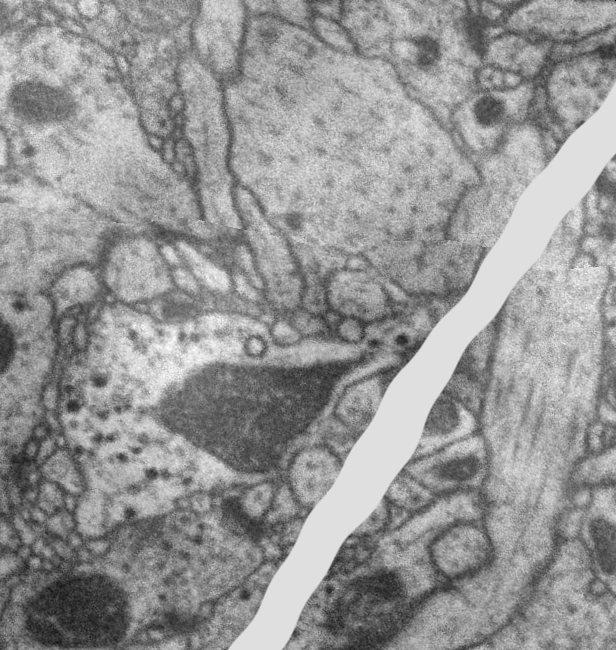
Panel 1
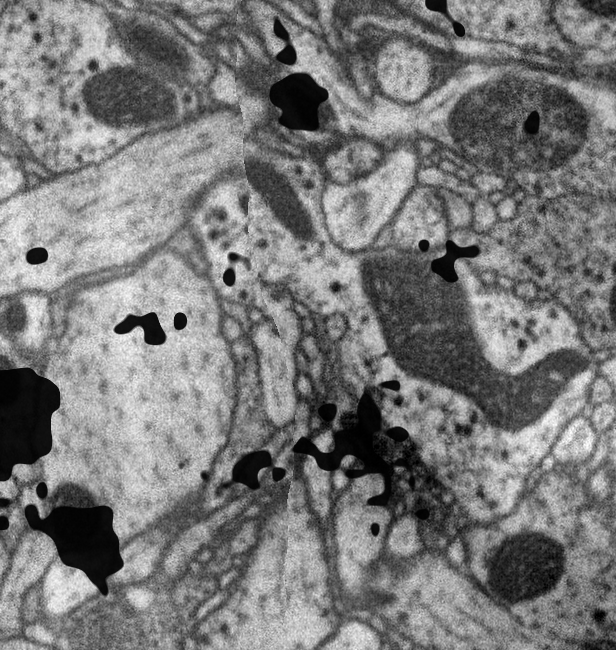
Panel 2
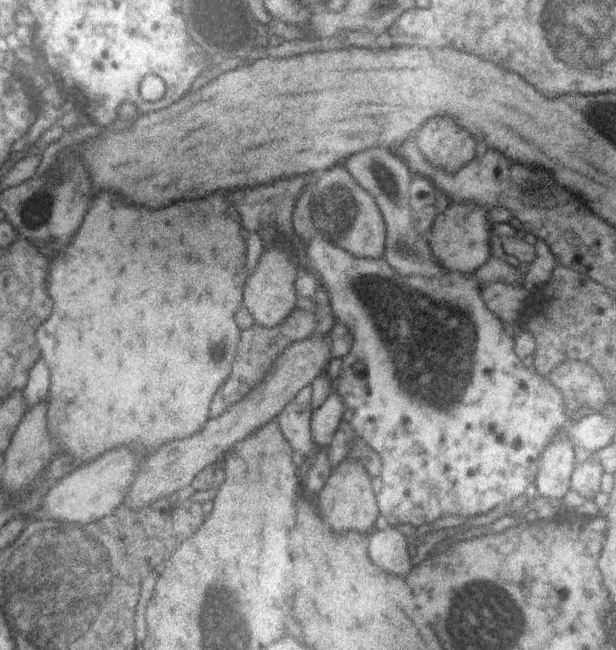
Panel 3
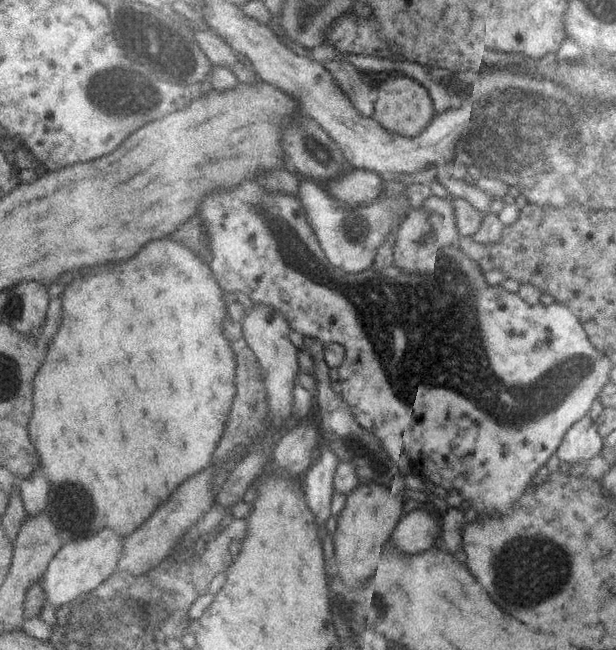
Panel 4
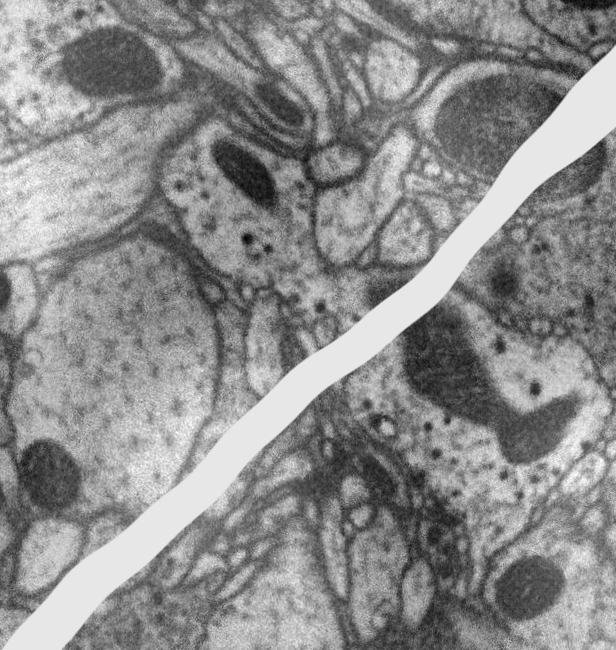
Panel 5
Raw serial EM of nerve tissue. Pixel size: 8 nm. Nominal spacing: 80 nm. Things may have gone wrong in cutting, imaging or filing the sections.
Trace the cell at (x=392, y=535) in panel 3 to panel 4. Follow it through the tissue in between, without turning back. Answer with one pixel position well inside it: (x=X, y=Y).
(x=420, y=530)

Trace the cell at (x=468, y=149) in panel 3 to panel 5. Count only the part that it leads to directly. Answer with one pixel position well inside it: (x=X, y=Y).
(x=391, y=72)

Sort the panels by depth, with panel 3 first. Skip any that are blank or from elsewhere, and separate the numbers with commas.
3, 1, 4, 2, 5

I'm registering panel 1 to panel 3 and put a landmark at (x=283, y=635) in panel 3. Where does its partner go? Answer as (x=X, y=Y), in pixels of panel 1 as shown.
(x=12, y=161)

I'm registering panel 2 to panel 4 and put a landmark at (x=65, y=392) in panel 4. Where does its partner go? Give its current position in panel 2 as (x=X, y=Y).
(x=69, y=397)

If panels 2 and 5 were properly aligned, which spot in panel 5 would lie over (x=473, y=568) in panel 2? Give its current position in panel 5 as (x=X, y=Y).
(x=481, y=592)

